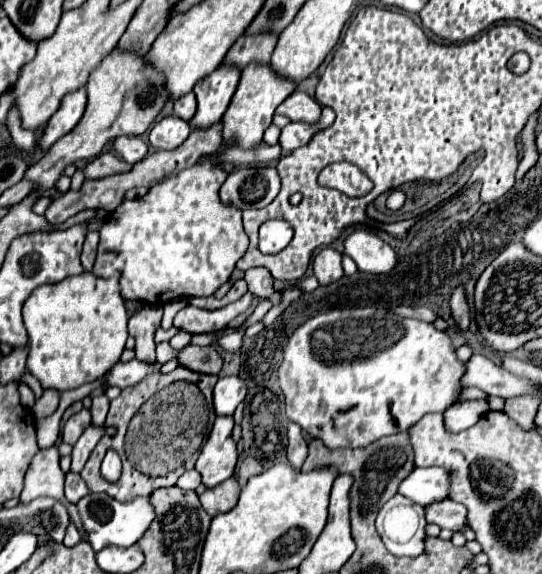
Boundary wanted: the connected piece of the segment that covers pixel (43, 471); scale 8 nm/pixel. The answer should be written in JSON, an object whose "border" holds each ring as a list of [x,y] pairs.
{"border":[[[55,446],[41,448],[33,456],[29,470],[25,474],[25,488],[21,492],[21,502],[31,502],[33,498],[39,498],[39,496],[51,496],[51,498],[59,500],[67,508],[71,520],[75,520],[81,538],[87,540],[87,536],[83,534],[83,528],[79,526],[79,516],[77,516],[75,504],[71,504],[63,494],[63,480],[65,480],[65,474],[59,466],[57,448]]]}

